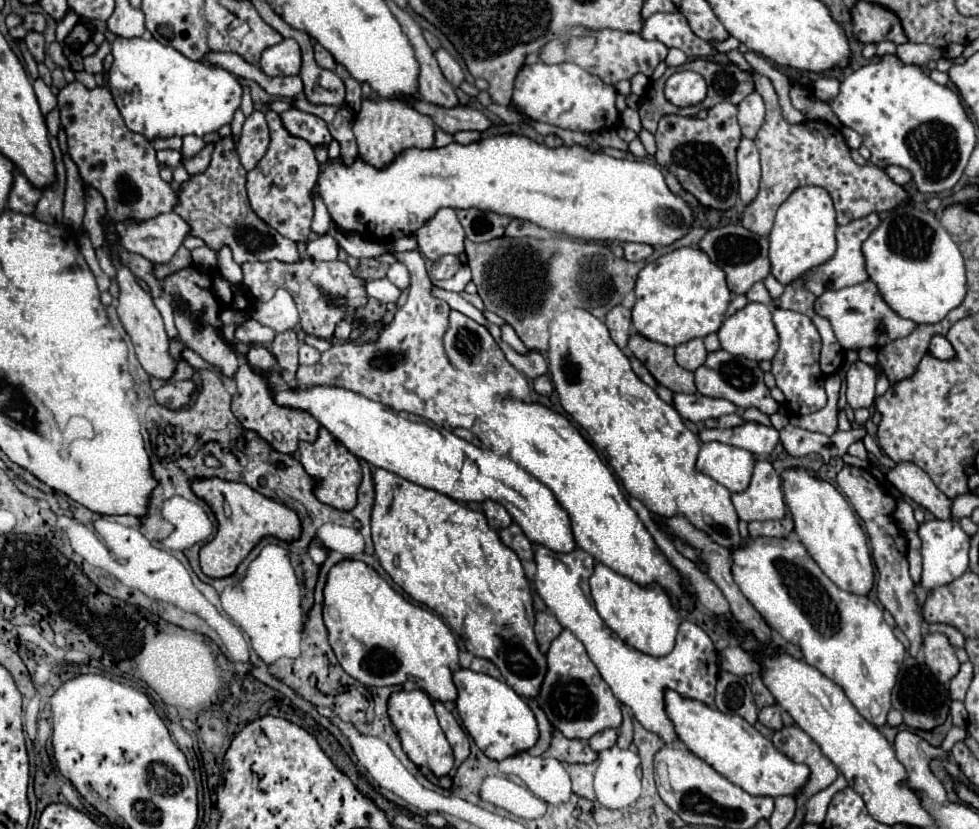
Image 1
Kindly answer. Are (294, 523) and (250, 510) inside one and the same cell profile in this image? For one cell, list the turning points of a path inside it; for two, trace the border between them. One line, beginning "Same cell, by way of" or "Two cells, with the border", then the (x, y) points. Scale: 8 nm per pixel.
Same cell, by way of (272, 520)

